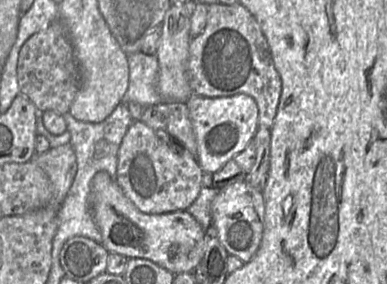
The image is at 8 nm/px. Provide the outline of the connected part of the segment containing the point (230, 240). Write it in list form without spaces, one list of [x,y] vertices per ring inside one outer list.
[[[244,180],[219,189],[211,203],[212,224],[218,239],[229,255],[236,256],[244,263],[257,252],[264,230],[265,203],[262,191],[249,186]]]

